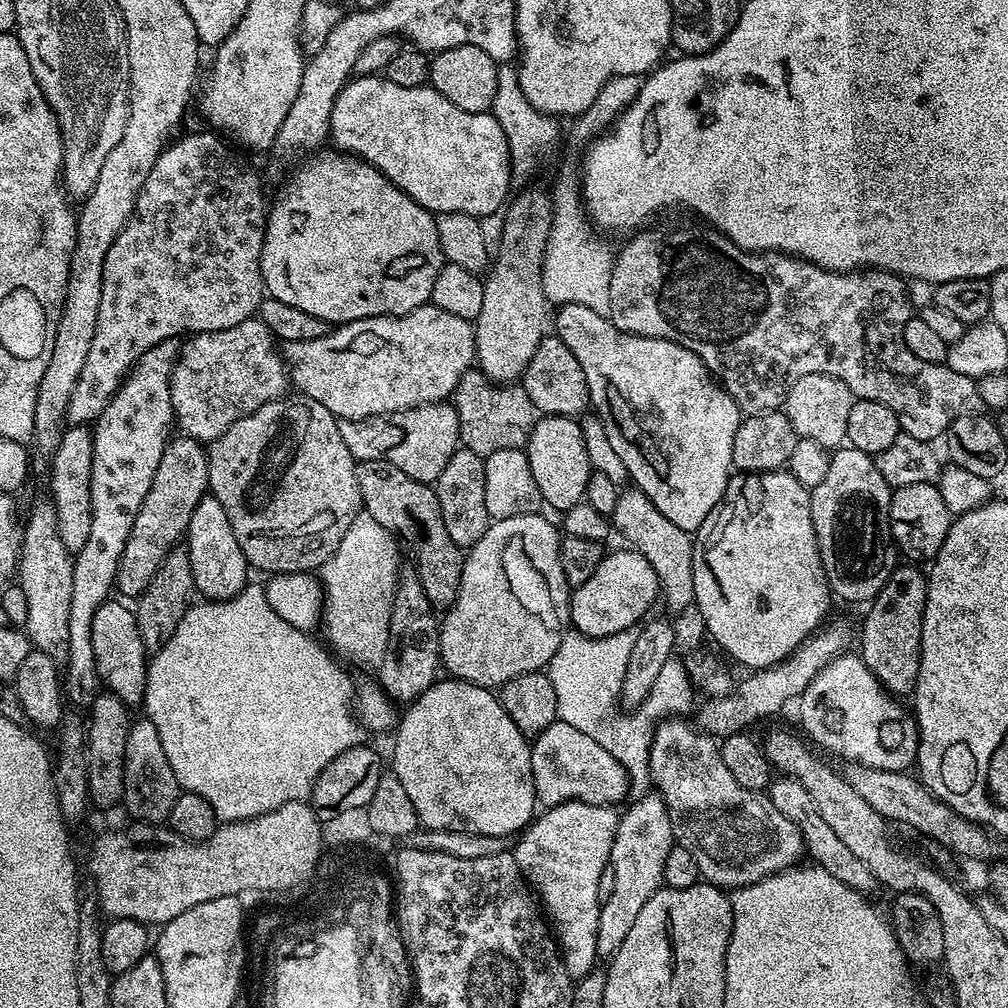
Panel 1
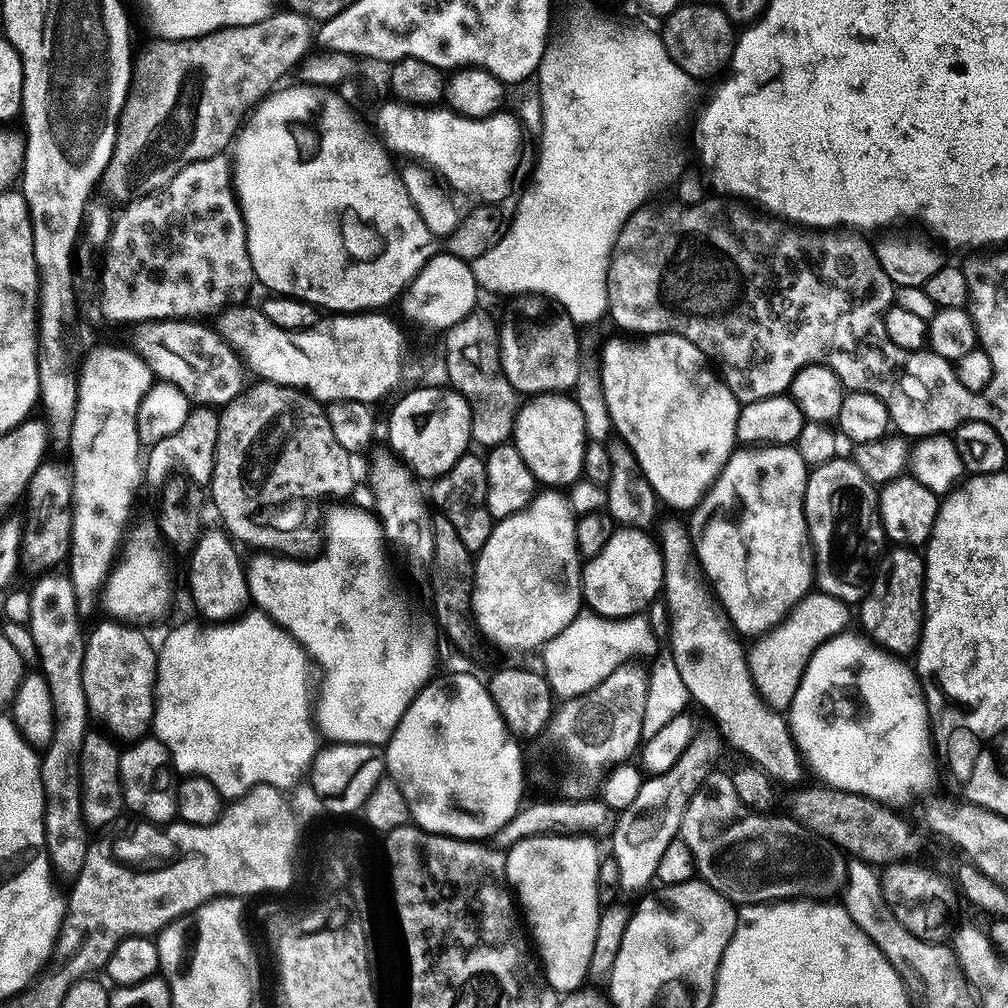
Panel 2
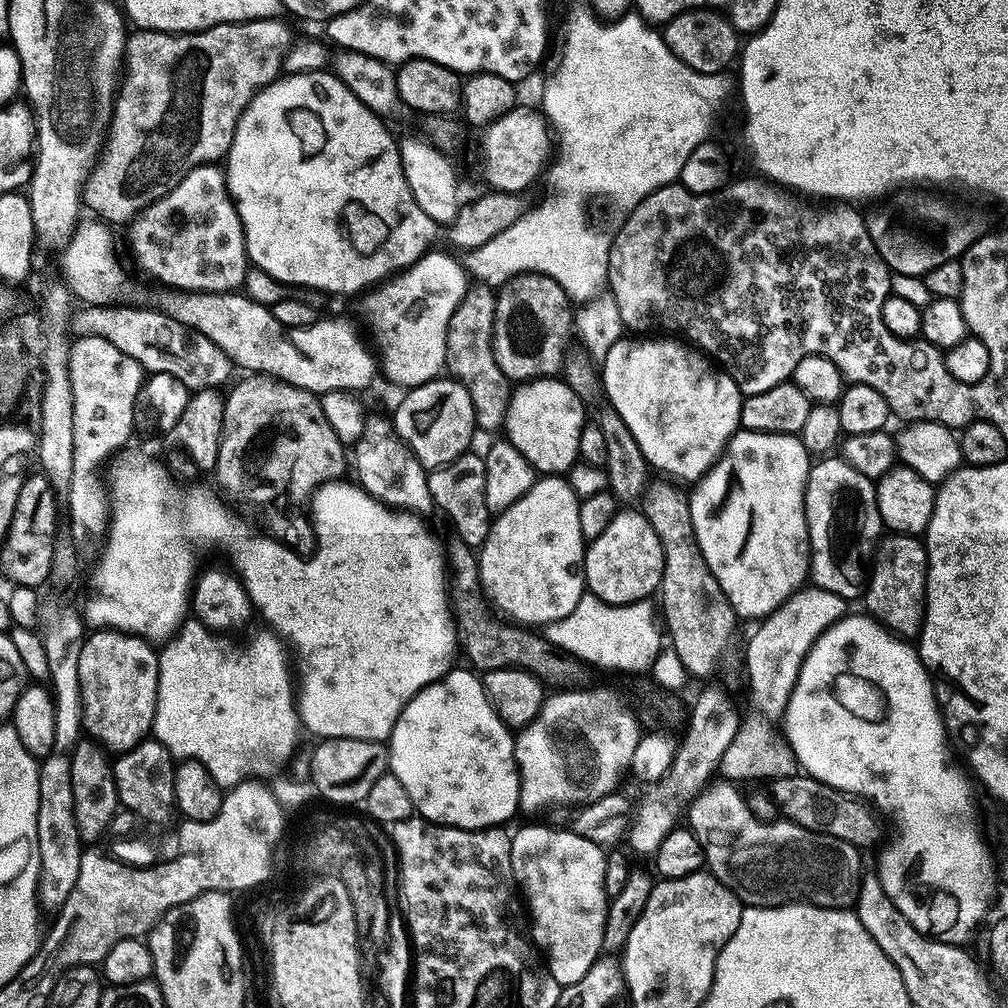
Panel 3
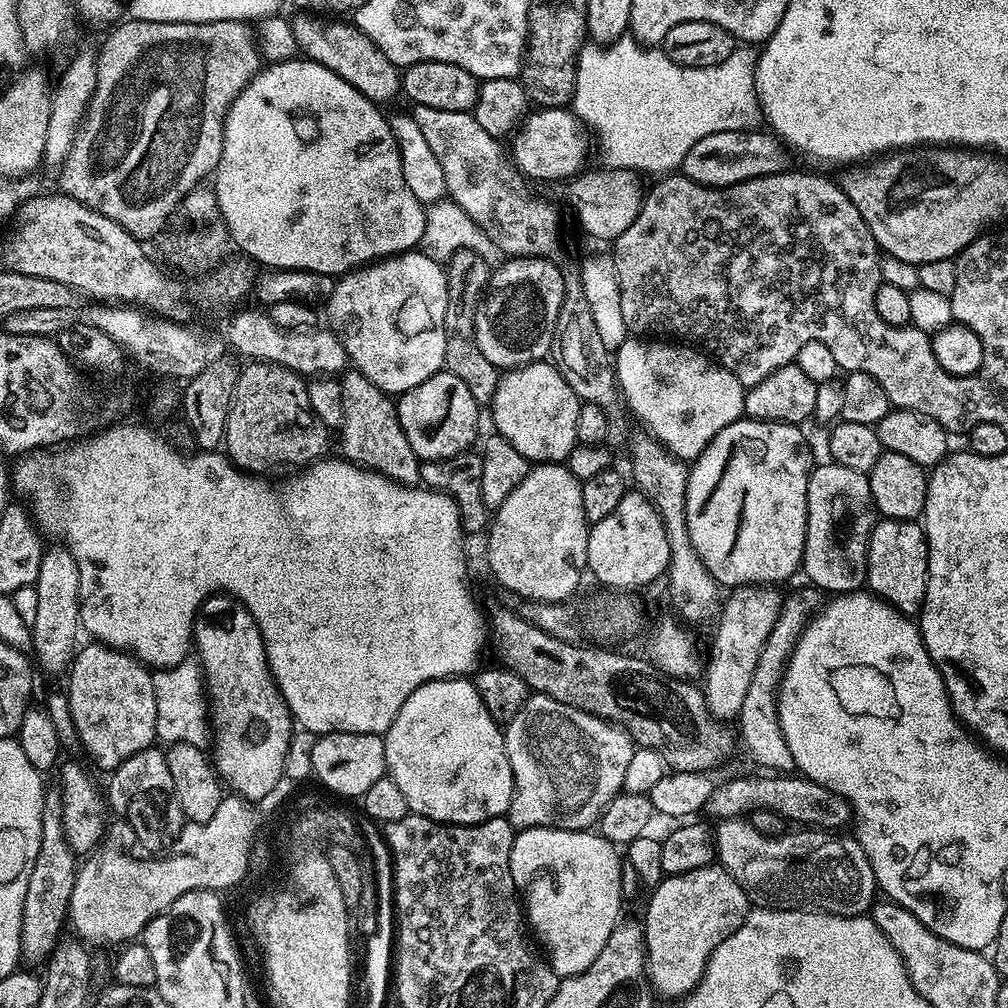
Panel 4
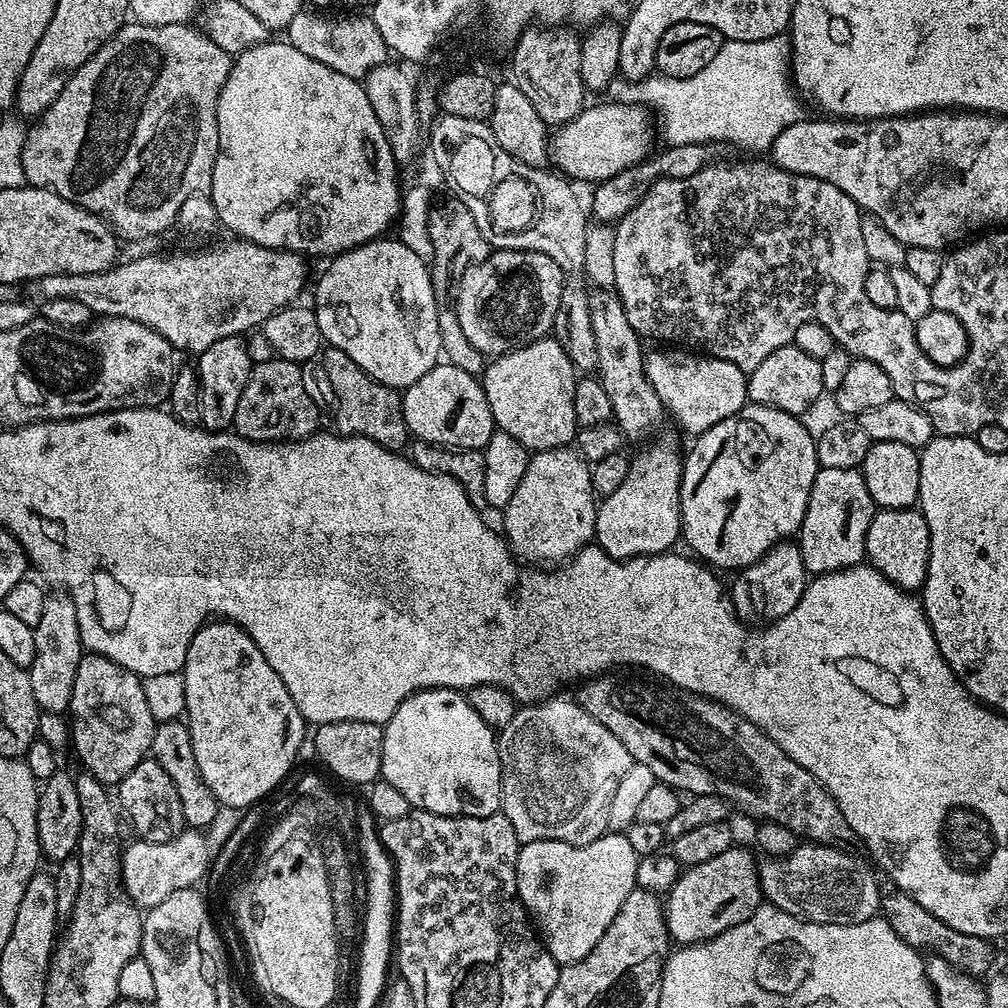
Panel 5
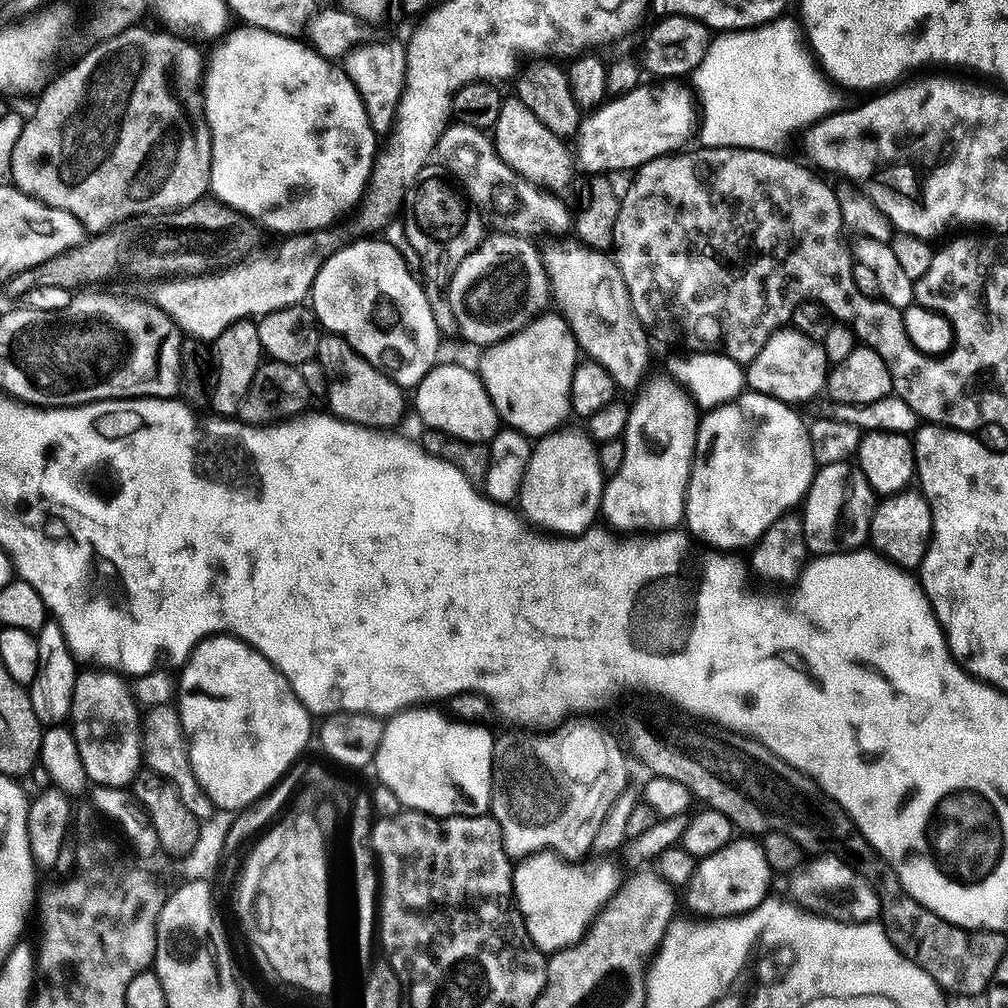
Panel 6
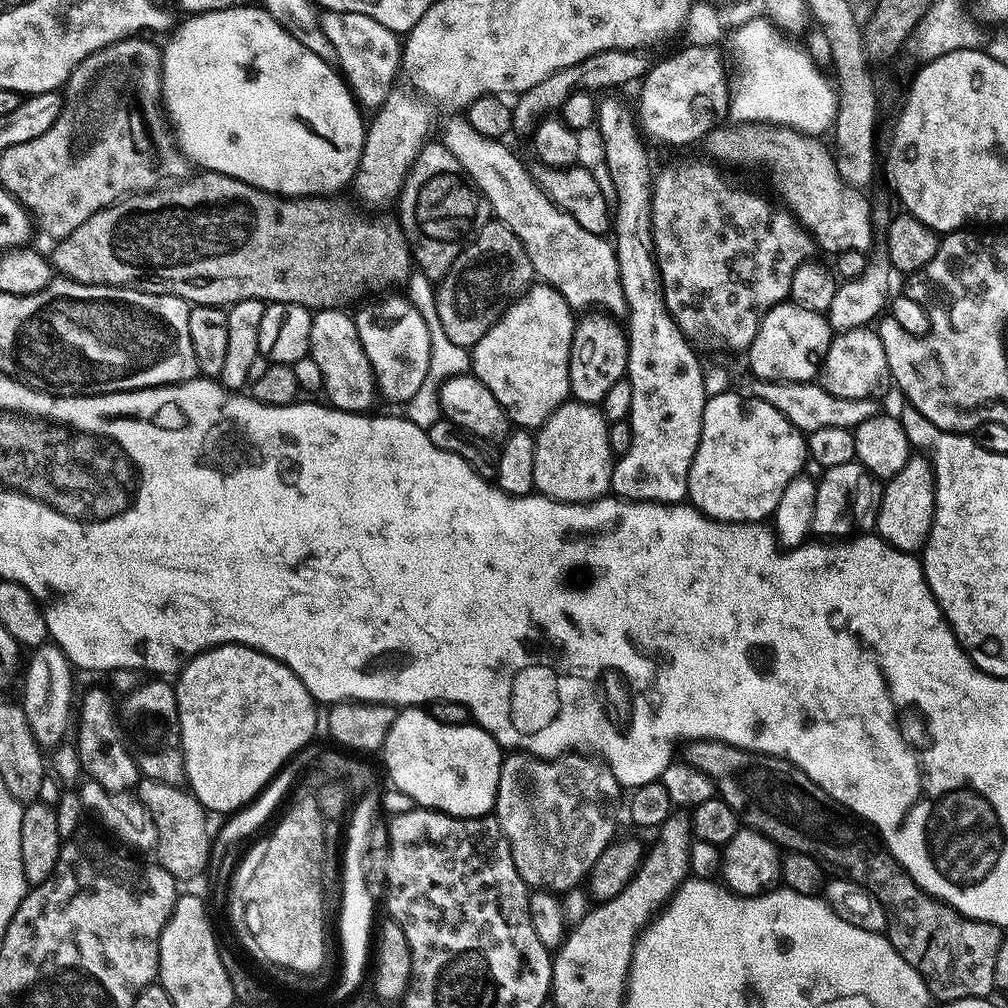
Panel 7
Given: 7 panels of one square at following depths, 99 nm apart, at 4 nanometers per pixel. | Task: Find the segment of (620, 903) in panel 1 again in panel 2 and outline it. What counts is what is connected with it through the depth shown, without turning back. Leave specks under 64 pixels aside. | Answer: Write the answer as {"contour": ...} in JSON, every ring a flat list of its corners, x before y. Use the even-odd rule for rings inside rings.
{"contour":[[697,734,672,768,665,773,649,775,643,781,638,794,630,806,615,818,616,829,612,832,612,856,616,859,616,872,620,875,620,884,628,892,639,893,648,883,656,880,658,864,666,846,677,839,686,814,686,806,696,793,705,777,712,771,712,764,720,756,721,741,712,736],[720,743,720,744,719,744]]}

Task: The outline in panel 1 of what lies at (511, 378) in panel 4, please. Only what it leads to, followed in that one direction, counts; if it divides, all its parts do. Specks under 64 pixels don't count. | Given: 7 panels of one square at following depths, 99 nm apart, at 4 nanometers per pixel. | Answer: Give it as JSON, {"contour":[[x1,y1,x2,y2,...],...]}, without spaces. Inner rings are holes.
{"contour":[[541,415,530,434,526,451,534,482,538,482,538,490,549,509,557,508,557,513,563,514,584,500,584,491,594,469,587,456,579,419]]}

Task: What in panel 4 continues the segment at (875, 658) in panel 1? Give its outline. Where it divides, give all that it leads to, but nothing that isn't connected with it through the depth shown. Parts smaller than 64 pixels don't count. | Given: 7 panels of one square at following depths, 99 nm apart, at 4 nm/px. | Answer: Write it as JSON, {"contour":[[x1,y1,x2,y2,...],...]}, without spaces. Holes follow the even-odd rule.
{"contour":[[877,519,872,526,872,533,868,539,866,553,866,567,868,570,867,587,873,596,896,608,905,616,912,618,924,607,924,595,926,594,926,582,928,581,928,539,924,533,923,523,914,520,889,520]]}

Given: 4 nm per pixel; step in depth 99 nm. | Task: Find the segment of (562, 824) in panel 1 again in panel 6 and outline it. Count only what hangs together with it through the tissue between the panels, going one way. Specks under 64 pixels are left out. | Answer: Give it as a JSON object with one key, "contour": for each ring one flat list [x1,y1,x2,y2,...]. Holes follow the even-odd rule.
{"contour":[[536,852,533,856,521,859,512,869,512,889,516,907,524,916,524,925,533,942,541,952,551,954,574,946,588,933,596,915,603,910,608,899,616,893,622,883,622,876,616,873,612,862,600,862,596,868,583,868,583,863,573,862,557,856,554,852]]}

